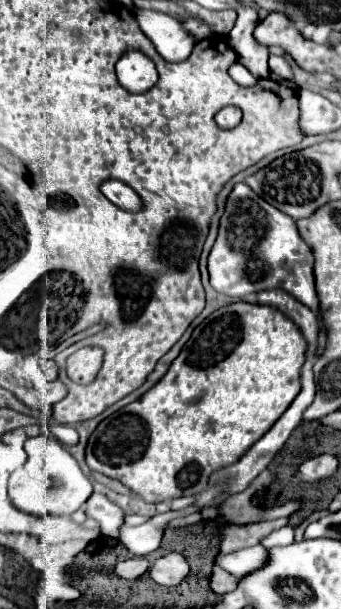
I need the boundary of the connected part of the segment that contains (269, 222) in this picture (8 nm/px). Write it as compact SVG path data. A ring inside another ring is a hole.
M236 184L226 200L226 210L220 218L220 230L218 238L214 242L214 248L208 256L208 272L210 272L210 284L216 292L232 296L232 298L244 298L248 294L258 294L262 290L270 288L282 288L308 308L314 308L318 312L318 298L314 290L314 276L312 276L312 252L300 238L296 230L296 222L282 214L278 208L264 202L258 194L254 194L246 184Z

